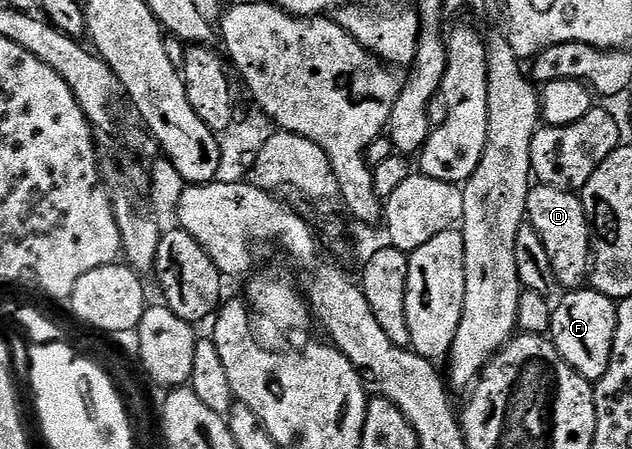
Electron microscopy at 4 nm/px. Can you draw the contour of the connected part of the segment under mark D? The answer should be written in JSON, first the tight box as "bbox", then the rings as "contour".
{"bbox":[526,184,592,290],"contour":[[[545,184],[529,187],[526,220],[532,225],[538,238],[542,238],[542,246],[546,246],[546,255],[550,257],[556,284],[564,287],[564,290],[579,289],[589,275],[592,258],[592,233],[579,195]]]}

